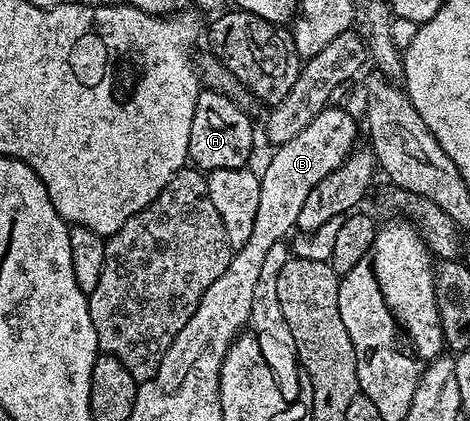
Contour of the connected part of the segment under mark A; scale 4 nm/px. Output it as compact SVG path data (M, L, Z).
M203 90L195 102L195 118L191 118L191 138L189 139L189 160L198 169L206 173L224 168L243 168L250 163L249 155L253 152L253 124L249 121L250 113L241 108L229 96L221 92Z

